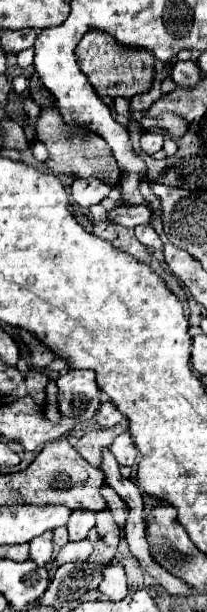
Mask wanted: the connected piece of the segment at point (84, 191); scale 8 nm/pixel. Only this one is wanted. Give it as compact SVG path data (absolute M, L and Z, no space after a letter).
M75 178L71 184L73 200L85 208L99 204L103 198L109 196L111 190L113 188L107 182L101 182L99 178Z

